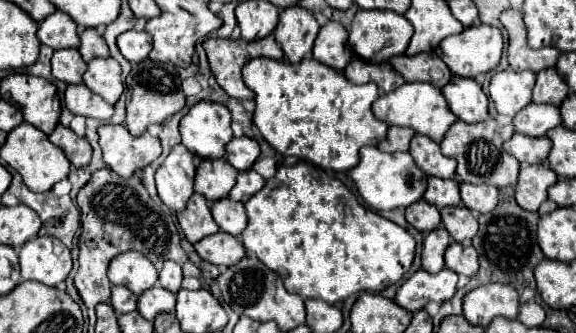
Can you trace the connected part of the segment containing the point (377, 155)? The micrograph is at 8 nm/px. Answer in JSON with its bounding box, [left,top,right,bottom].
[347,147,427,211]

